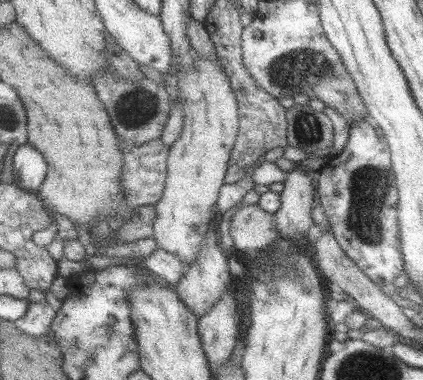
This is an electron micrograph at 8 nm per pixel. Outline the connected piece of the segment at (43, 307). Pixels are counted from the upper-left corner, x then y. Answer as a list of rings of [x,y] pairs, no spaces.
[[[47,301],[29,302],[29,311],[16,321],[16,328],[34,337],[46,336],[52,330],[52,324],[57,318],[57,310]]]

